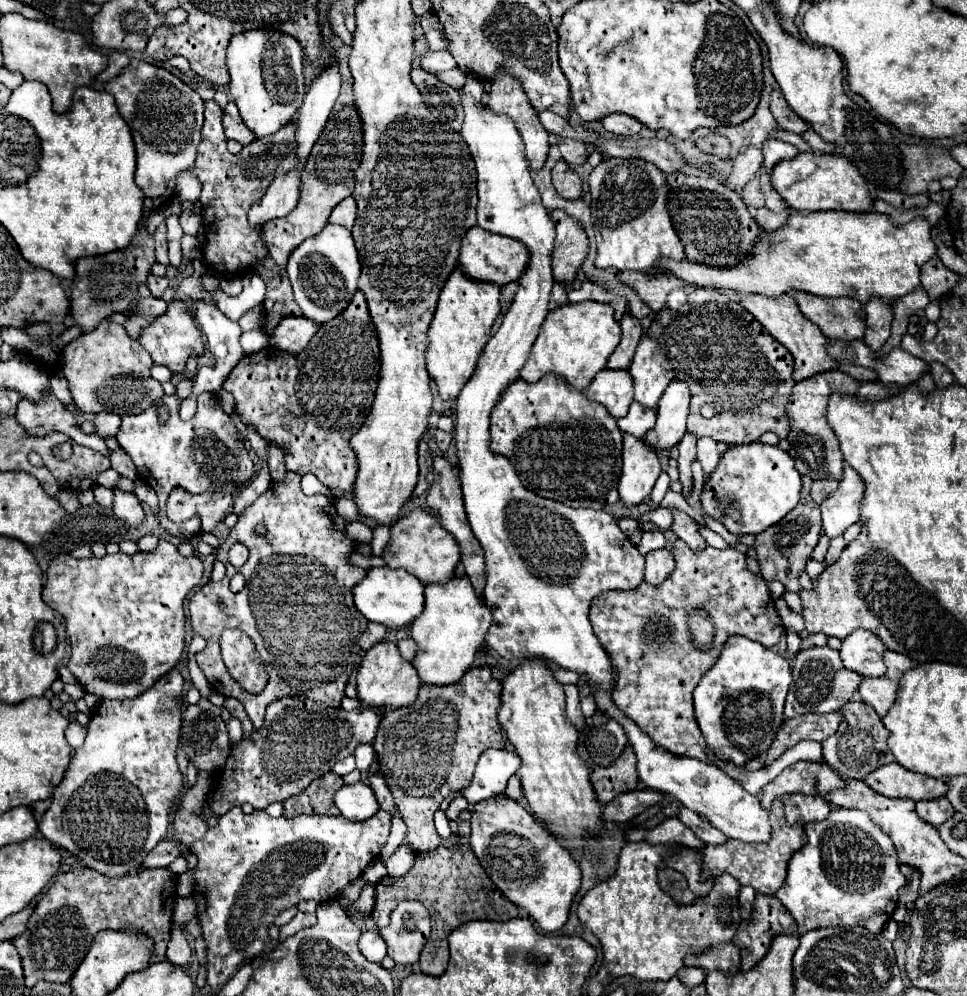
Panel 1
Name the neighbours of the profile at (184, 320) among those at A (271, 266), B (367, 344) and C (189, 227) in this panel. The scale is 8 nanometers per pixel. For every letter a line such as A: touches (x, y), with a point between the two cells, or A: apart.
A: apart
B: apart
C: apart

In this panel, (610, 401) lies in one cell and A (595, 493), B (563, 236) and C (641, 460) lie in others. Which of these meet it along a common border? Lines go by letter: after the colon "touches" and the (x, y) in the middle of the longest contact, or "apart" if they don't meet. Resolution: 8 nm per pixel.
A: touches (600, 404)
B: apart
C: apart

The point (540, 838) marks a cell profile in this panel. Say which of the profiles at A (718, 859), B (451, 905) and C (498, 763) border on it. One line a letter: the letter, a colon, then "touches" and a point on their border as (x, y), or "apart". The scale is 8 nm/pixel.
A: apart
B: touches (486, 871)
C: touches (488, 797)

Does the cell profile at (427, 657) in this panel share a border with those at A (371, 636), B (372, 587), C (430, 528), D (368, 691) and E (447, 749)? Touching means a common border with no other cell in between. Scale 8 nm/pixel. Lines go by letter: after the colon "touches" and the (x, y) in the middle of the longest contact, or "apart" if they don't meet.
A: apart
B: touches (423, 605)
C: touches (439, 582)
D: touches (417, 671)
E: touches (448, 683)

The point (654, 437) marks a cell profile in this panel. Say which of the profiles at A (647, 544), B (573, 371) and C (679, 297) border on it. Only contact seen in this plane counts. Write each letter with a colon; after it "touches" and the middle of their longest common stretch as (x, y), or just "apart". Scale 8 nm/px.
A: apart
B: apart
C: apart

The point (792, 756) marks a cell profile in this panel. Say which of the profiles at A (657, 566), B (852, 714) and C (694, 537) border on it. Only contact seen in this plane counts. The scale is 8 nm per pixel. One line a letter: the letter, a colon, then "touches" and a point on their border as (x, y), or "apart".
A: touches (667, 576)
B: touches (822, 751)
C: touches (689, 546)

